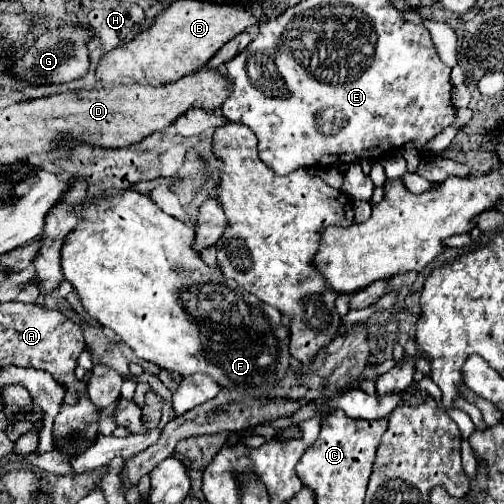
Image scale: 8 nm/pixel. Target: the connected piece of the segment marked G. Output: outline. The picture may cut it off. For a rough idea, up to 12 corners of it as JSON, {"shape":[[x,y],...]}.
{"shape":[[90,32],[38,36],[12,72],[34,84],[82,78]]}

